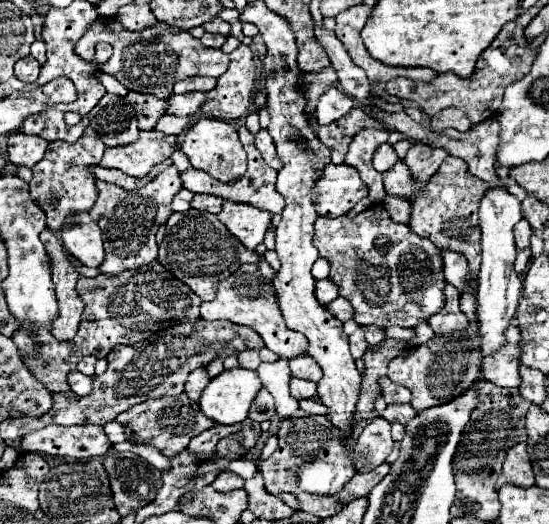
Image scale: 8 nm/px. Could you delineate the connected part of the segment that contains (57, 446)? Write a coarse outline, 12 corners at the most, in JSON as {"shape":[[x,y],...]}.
{"shape":[[103,426],[29,432],[23,452],[91,460],[111,448]]}

